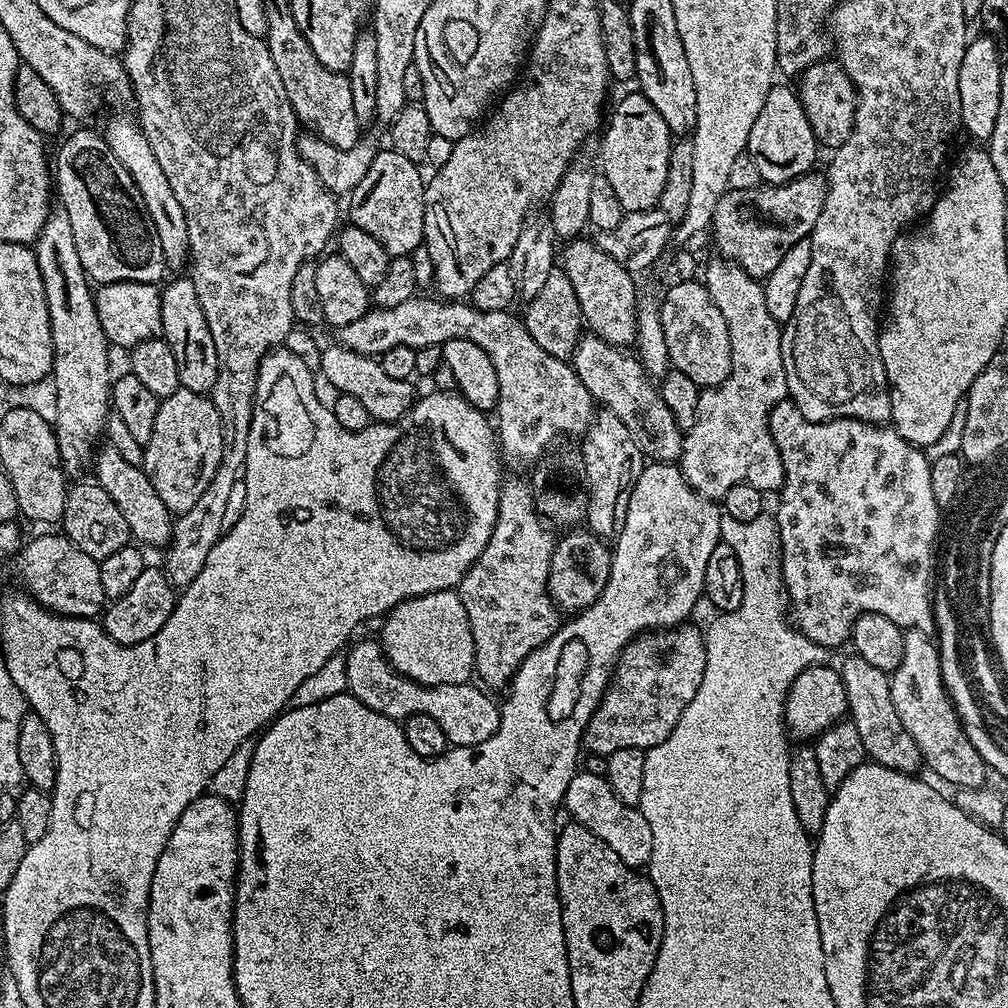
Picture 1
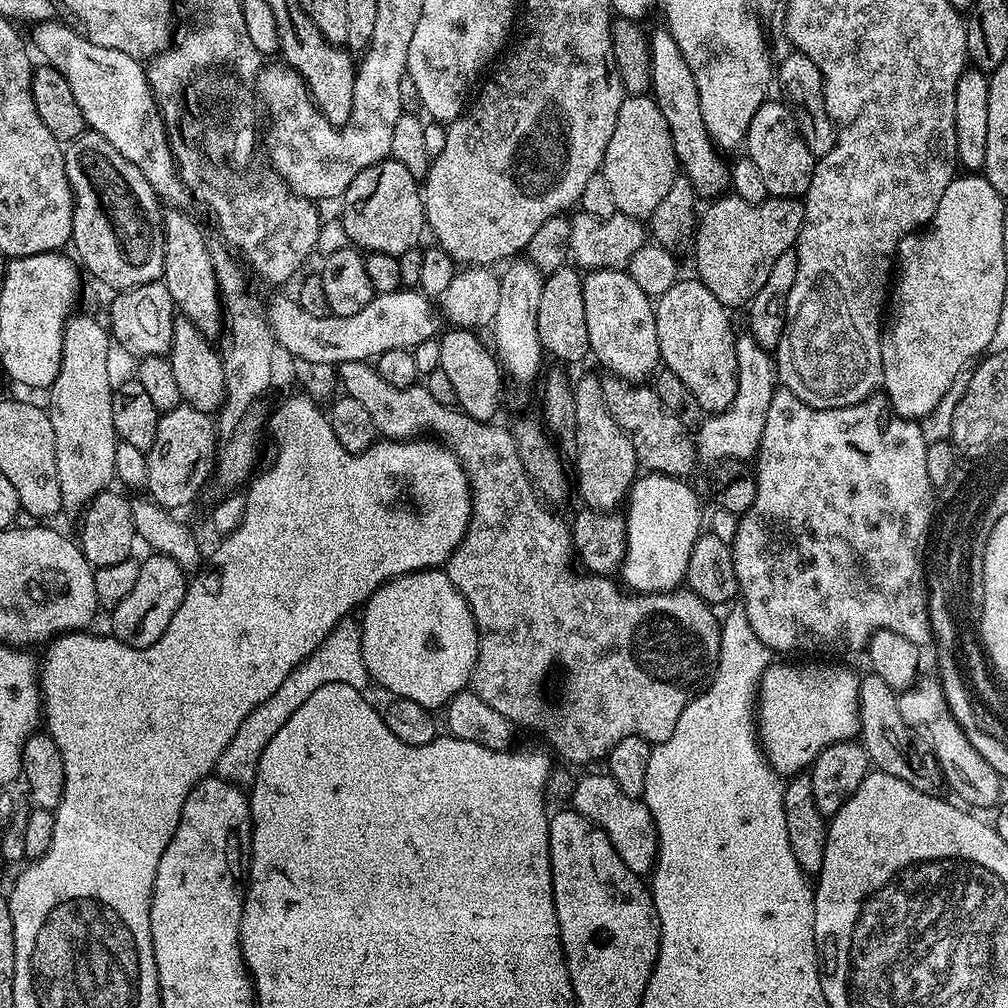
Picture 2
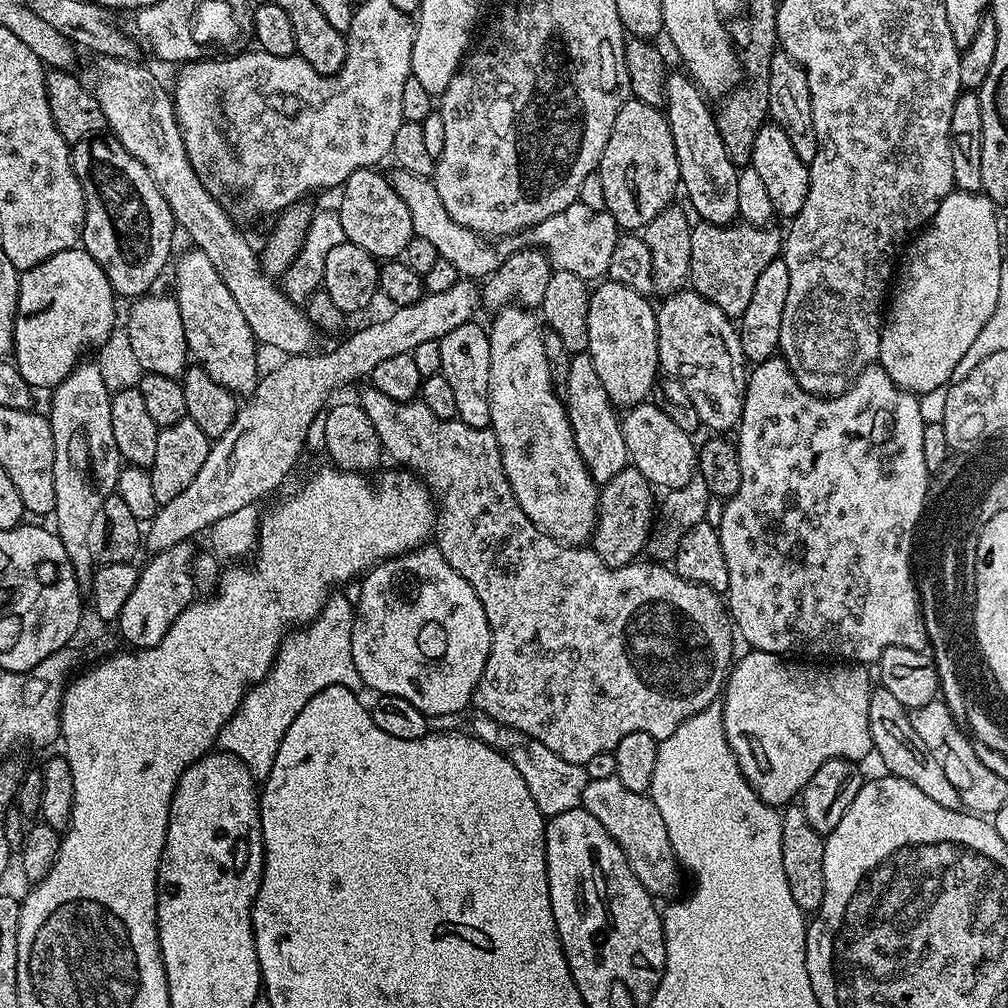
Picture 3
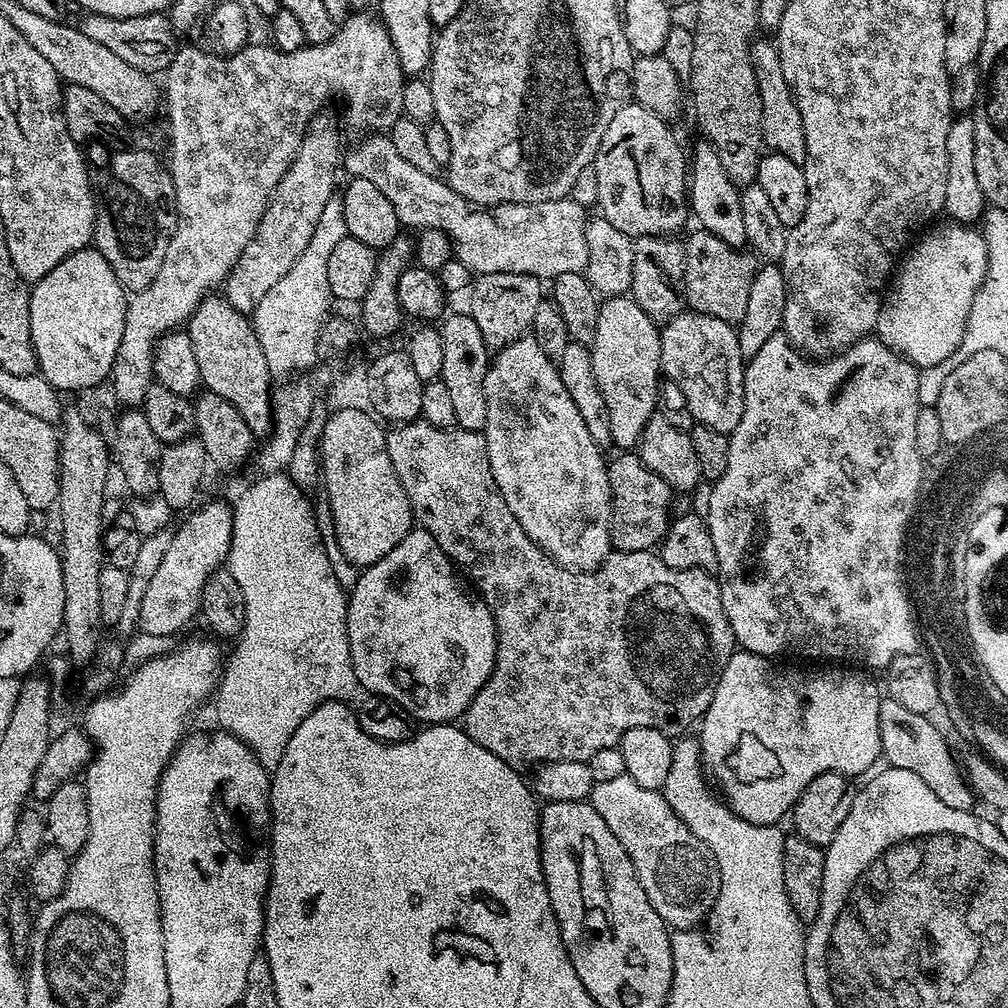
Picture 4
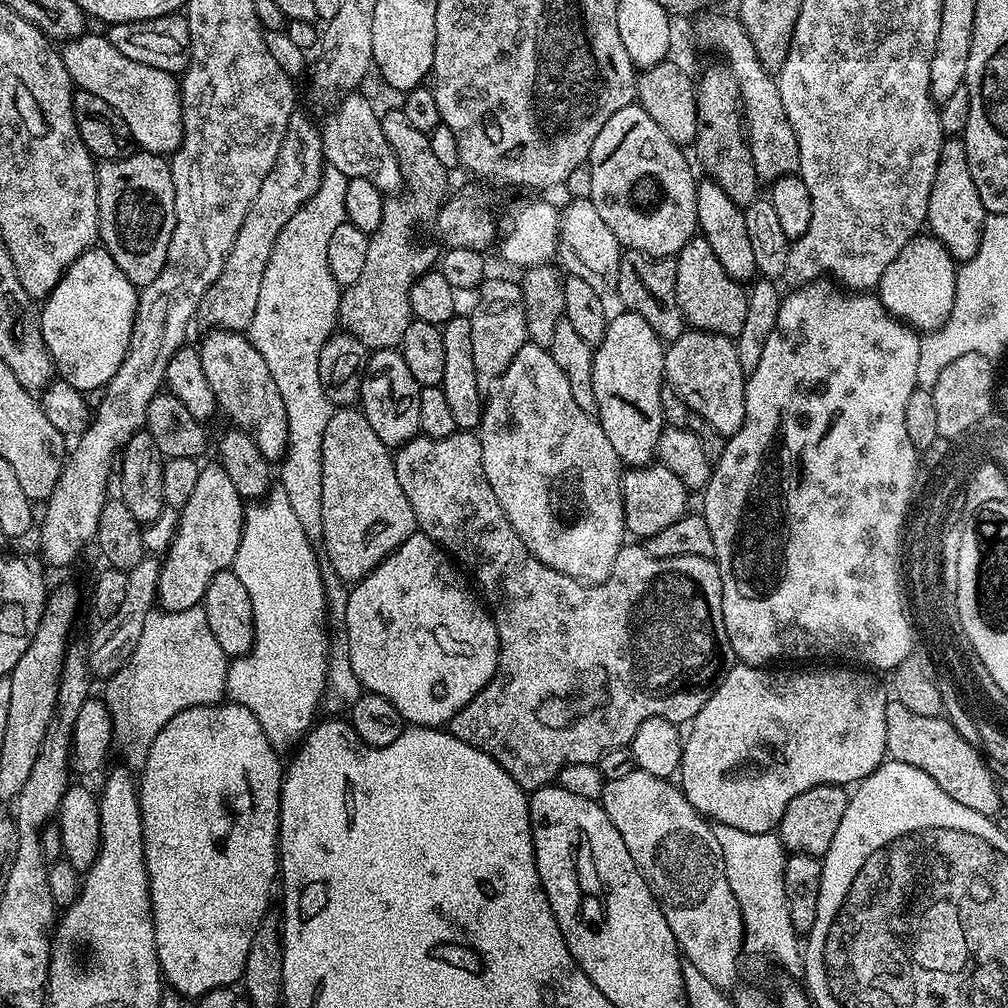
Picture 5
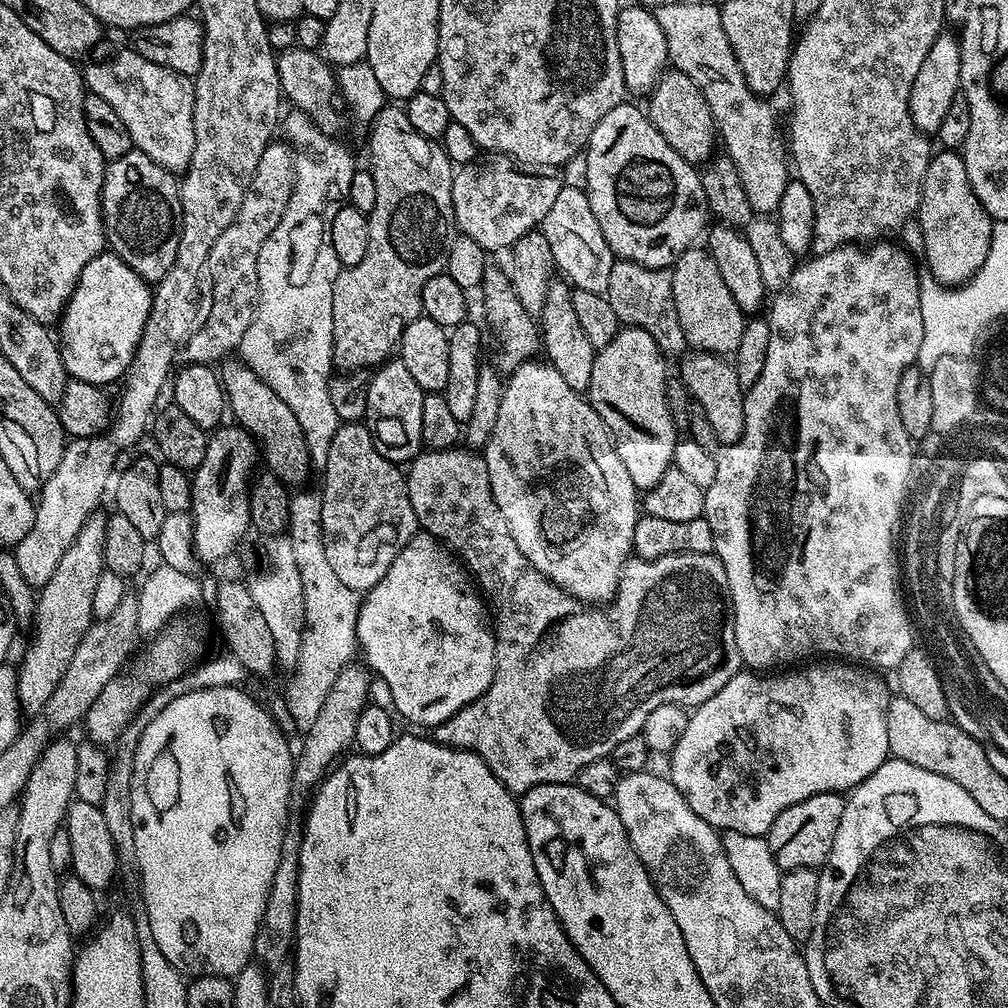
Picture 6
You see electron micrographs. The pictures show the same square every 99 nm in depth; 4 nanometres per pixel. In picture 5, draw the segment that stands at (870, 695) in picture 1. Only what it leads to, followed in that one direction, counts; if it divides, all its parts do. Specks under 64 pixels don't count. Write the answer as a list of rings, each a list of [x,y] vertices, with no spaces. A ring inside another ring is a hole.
[[[889,699],[886,706],[887,755],[922,770],[922,774],[930,774],[954,802],[962,802],[962,806],[970,806],[970,810],[978,810],[983,816],[995,817],[1001,811],[1000,784],[981,749],[976,749],[955,726],[943,715],[914,714],[914,710],[906,710],[902,702]]]

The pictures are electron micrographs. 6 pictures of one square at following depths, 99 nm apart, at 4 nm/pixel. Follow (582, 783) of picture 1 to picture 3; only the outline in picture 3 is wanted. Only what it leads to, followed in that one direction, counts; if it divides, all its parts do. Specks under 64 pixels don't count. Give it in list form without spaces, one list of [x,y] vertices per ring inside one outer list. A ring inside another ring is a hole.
[[[615,776],[605,780],[589,780],[584,791],[582,805],[618,842],[622,854],[626,854],[626,862],[630,862],[630,870],[642,882],[642,886],[653,897],[671,897],[680,884],[681,865],[676,859],[674,850],[670,846],[670,834],[666,834],[666,822],[662,822],[662,814],[658,814],[658,806],[654,806],[651,795],[626,790],[622,782]]]

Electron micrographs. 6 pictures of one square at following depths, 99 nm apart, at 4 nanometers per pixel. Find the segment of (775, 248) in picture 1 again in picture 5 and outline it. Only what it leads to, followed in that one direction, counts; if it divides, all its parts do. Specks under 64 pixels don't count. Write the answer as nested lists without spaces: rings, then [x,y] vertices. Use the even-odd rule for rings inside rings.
[[[699,234],[693,236],[690,242],[686,242],[686,246],[682,246],[682,250],[676,253],[674,259],[676,261],[678,306],[684,315],[685,325],[701,332],[713,332],[735,338],[742,330],[742,325],[746,323],[748,294],[745,285],[741,281],[730,278],[730,274],[726,274],[726,269],[718,262],[714,250],[710,250],[710,242],[706,242]]]

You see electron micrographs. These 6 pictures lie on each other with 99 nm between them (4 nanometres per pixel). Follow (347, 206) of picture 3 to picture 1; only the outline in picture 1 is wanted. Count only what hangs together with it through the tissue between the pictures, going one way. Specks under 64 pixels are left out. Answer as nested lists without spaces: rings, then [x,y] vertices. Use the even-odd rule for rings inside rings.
[[[394,150],[377,151],[376,156],[370,162],[370,170],[366,170],[366,178],[358,182],[358,186],[350,194],[352,200],[346,208],[346,216],[349,216],[351,227],[366,230],[373,238],[378,238],[382,246],[388,251],[389,256],[410,256],[415,248],[421,247],[424,242],[424,189],[425,177],[420,177],[417,161],[406,158]]]

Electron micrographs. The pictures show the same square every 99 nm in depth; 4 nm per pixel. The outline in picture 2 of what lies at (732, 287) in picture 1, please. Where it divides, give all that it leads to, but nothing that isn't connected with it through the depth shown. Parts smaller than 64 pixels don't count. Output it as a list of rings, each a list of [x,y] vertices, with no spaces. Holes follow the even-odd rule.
[[[740,334],[736,338],[736,361],[738,362],[738,390],[726,410],[713,412],[701,419],[694,432],[696,458],[702,465],[715,466],[722,460],[748,462],[760,448],[764,429],[764,418],[770,398],[778,387],[774,371],[774,360],[769,349],[758,346],[751,334]],[[744,335],[744,336],[743,336]]]

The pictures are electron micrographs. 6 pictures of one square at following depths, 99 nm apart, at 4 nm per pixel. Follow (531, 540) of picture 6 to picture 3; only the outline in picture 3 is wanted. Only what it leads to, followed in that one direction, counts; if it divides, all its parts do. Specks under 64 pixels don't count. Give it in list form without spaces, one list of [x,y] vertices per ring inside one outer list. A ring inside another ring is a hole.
[[[523,306],[502,308],[491,318],[492,324],[488,328],[490,427],[494,438],[498,438],[498,450],[502,454],[502,466],[506,470],[510,490],[514,490],[518,506],[526,510],[526,518],[530,518],[534,526],[538,526],[554,539],[561,540],[563,544],[587,545],[596,529],[598,485],[586,470],[582,454],[578,454],[578,446],[574,442],[574,434],[568,421],[567,407],[558,395],[557,385],[550,378],[550,366],[546,366],[546,350],[542,350],[541,321],[535,311]]]

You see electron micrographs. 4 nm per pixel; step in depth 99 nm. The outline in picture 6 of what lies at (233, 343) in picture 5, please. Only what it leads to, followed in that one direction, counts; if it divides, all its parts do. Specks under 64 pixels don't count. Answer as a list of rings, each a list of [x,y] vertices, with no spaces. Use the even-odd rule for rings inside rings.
[[[228,358],[219,365],[220,383],[224,385],[226,408],[237,425],[245,428],[256,441],[262,460],[268,463],[267,471],[276,476],[286,486],[300,486],[308,476],[308,468],[312,464],[310,454],[306,450],[306,438],[302,434],[302,426],[298,426],[298,418],[294,418],[294,410],[254,374],[239,359]]]

